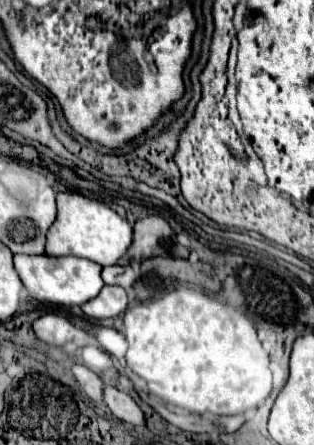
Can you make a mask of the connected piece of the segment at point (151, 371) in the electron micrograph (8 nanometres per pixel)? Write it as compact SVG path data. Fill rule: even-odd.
M179 287L161 299L137 303L125 311L125 337L129 343L125 361L133 373L147 381L153 395L163 401L189 409L191 413L211 413L211 415L237 415L247 409L257 407L271 393L271 369L269 355L257 339L253 323L243 315L243 311L223 305L207 297L199 289Z

